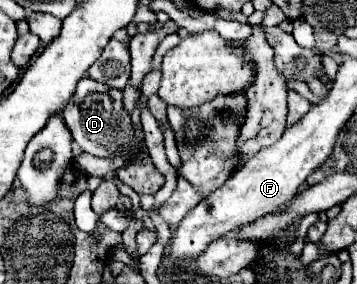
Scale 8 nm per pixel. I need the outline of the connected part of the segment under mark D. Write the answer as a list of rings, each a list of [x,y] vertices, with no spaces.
[[[88,76],[78,82],[72,100],[68,100],[68,104],[64,104],[62,108],[62,116],[72,132],[76,146],[82,152],[94,156],[110,158],[122,148],[122,144],[130,142],[134,136],[130,114],[122,106],[122,92],[116,88],[108,88],[106,84],[100,84]]]

